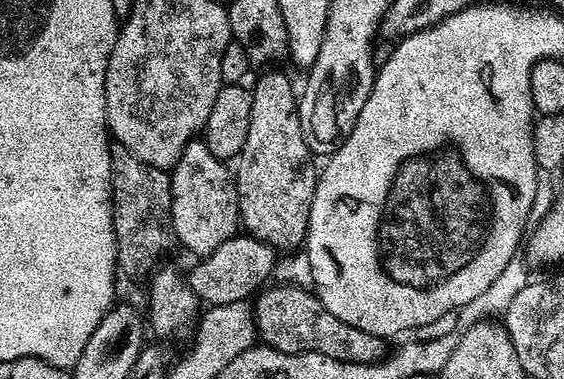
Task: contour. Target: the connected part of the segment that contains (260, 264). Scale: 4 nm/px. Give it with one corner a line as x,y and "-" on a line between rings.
235,234
231,240
220,245
213,254
195,263
198,265
191,270
190,276
188,275
188,283
190,289
198,295
199,301
210,306
241,300
249,301
267,283
265,280
273,277
275,263
275,249
269,248
252,235

